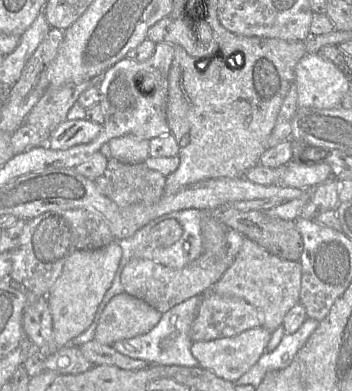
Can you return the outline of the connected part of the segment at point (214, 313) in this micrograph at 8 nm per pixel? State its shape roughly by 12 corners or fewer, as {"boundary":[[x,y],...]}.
{"boundary":[[207,291],[189,336],[211,341],[256,327],[251,304]]}

